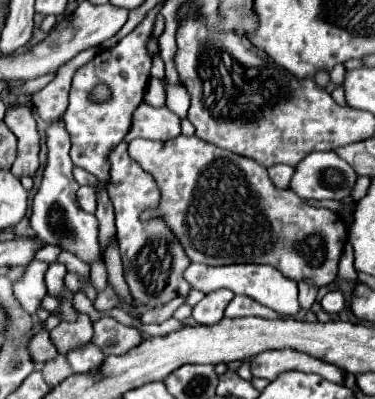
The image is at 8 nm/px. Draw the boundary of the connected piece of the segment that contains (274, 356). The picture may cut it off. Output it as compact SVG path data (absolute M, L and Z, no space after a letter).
M281 349L281 351L263 351L251 359L251 373L253 377L263 377L273 381L279 373L285 371L303 371L303 373L317 373L333 383L343 383L343 371L331 363L315 359L307 353Z

